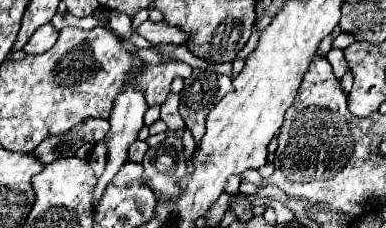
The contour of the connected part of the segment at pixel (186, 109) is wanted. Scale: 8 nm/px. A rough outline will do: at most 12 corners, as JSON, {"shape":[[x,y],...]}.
{"shape":[[200,68],[184,80],[180,114],[196,146],[228,76]]}

